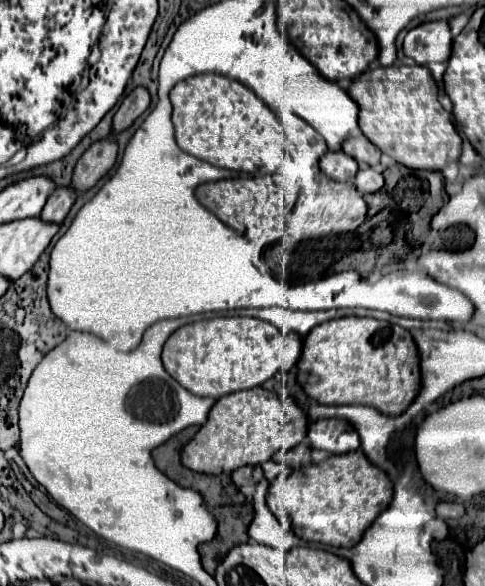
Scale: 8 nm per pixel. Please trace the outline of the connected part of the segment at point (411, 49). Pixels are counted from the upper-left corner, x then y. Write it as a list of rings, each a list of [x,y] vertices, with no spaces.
[[[429,21],[429,23],[417,25],[405,35],[403,51],[419,65],[425,65],[431,61],[447,63],[451,55],[451,41],[453,37],[447,21]]]

